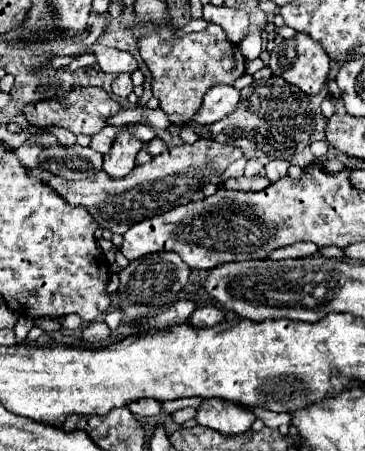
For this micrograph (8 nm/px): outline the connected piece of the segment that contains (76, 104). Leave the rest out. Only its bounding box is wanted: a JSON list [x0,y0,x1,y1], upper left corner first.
[24,86,122,136]

